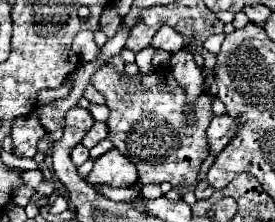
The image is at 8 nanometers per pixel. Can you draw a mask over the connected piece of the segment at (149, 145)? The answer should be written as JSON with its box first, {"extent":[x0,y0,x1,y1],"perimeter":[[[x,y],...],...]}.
{"extent":[92,65,212,187],"perimeter":[[[102,65],[92,75],[92,85],[104,95],[110,115],[106,119],[108,139],[114,147],[126,155],[138,169],[138,181],[146,183],[172,183],[174,187],[196,185],[202,161],[208,157],[206,127],[212,121],[212,101],[210,93],[204,93],[196,101],[196,121],[188,121],[184,109],[184,89],[176,85],[172,71],[168,67],[152,69],[150,73],[124,75],[112,65]]]}

